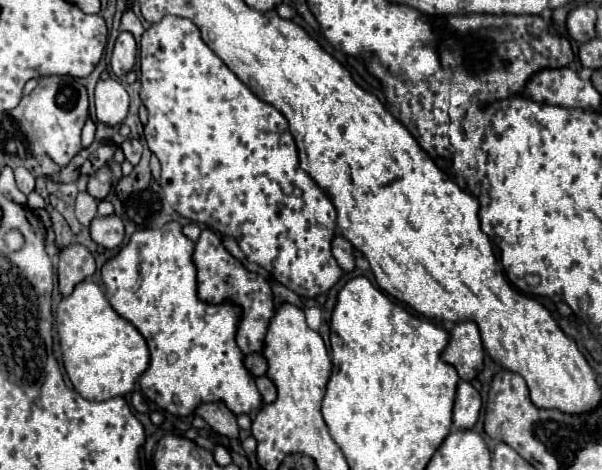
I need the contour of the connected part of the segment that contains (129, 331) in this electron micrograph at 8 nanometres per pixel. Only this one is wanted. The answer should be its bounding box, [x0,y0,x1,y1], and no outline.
[57,280,149,400]

